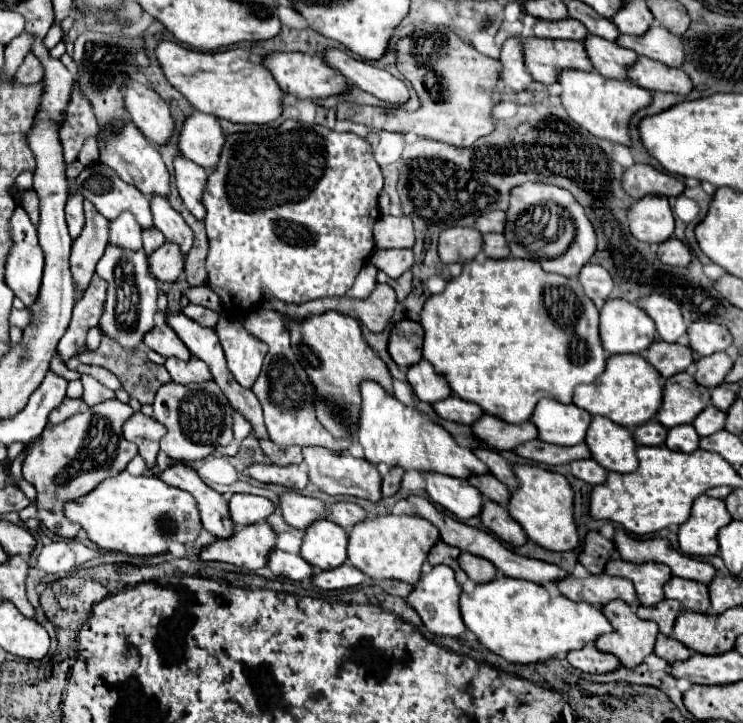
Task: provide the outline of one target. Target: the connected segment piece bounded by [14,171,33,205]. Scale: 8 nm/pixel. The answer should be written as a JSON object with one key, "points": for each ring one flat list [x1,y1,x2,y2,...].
{"points":[[30,171,23,172,21,175,19,175,15,180,16,185,16,194,14,196,14,199,16,203,20,204,20,195,21,192,24,192,25,190,32,189,33,187,33,173]]}

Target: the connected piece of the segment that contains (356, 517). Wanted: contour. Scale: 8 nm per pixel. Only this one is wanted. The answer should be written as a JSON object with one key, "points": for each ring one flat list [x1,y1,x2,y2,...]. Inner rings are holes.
{"points":[[337,502,329,508,331,508,331,520,345,530,351,530,355,524,359,524,367,518,367,512,353,502]]}

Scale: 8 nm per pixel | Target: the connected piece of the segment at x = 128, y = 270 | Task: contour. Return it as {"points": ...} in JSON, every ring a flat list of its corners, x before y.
{"points":[[107,246,103,258,97,264,97,274,109,282,105,312,101,316,99,328,121,348,133,352,143,342,143,336,155,328,159,290,157,282,149,278,147,256,143,250,133,254,131,250,117,250,117,246]]}

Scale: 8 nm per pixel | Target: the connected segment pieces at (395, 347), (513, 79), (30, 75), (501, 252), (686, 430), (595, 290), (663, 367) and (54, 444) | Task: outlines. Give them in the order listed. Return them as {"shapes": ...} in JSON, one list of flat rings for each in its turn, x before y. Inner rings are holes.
{"shapes":[[[401,320,393,326,389,334,389,354,399,368,409,368,421,360,421,342,423,330,413,320],[415,336,415,338,411,338]],[[509,38,503,44,501,50,501,64,503,64,503,72,501,72,501,82,511,90,511,92,521,92,525,90,533,78,525,68,525,60,523,60,523,44,521,38]],[[29,52,29,54,25,56,25,60,23,60,23,64,19,66,15,80,17,80,19,84,25,84,25,86,29,86,29,84,39,84,39,80,41,80,39,70,41,70,41,62,39,62,37,58,33,58,33,54]],[[485,234,483,236,483,252,487,258,507,258,509,246,503,234]],[[681,424,667,432,665,446,679,452,693,452,699,448,699,436,691,424]],[[585,264,579,272,579,282,591,300,605,300,613,290,613,280,609,278,609,272,599,264]],[[655,340,643,354,647,362,663,376,669,378,677,372,685,372,687,366,693,362,693,354,683,344,669,344]],[[117,398,101,402,89,408,87,414,75,414,63,424,47,424,41,440,27,452,27,458,23,462,23,478,35,486,39,520,53,534,75,538,81,526,65,518,63,506,89,494,105,478,123,472,127,464,137,456,137,446,127,442,121,430,123,422,133,414,133,408,119,402]]]}

